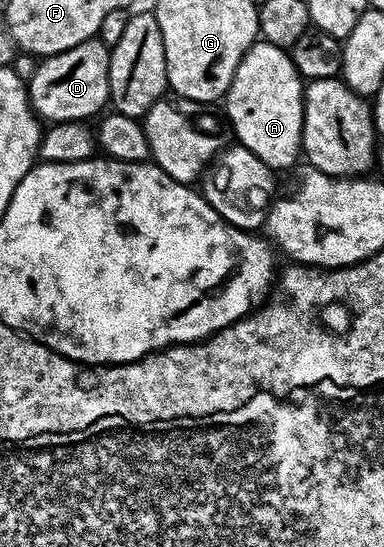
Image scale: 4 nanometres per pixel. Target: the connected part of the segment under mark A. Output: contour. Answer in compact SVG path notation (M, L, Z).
M256 41L254 45L241 57L241 65L237 65L237 73L233 73L233 81L225 96L227 103L227 119L235 130L235 135L242 146L249 150L265 165L282 173L286 167L294 165L301 159L303 150L303 92L305 80L299 70L293 65L290 54L284 48Z

